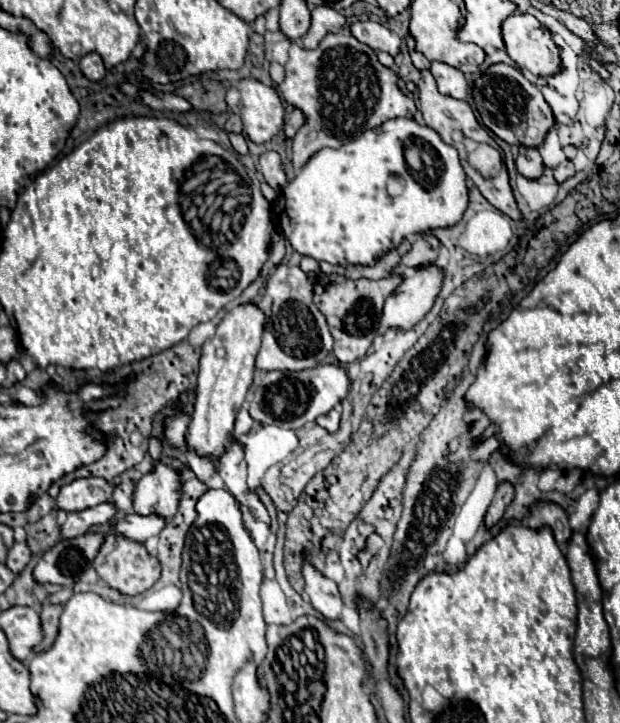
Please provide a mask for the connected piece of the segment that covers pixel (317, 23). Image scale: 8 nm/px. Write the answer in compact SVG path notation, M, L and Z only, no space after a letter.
M328 6L314 8L312 10L312 26L306 32L306 36L302 38L304 48L316 48L326 34L338 32L340 28L344 28L344 24L346 24L346 18L340 12L330 10Z

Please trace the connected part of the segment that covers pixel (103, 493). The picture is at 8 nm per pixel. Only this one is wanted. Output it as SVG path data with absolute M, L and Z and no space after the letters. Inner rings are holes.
M78 478L60 488L56 504L64 512L78 512L102 502L110 502L112 498L110 484L104 478Z

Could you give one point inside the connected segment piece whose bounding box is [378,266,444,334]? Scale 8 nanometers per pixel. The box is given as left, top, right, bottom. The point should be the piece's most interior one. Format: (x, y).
(408, 305)

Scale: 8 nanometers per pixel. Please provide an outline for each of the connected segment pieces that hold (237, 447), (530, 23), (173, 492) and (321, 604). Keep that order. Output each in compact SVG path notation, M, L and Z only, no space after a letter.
M232 442L226 454L218 462L218 474L222 476L228 492L240 500L242 492L246 492L246 460L244 460L244 446L240 442Z
M512 14L502 24L502 38L506 42L506 54L516 62L516 66L524 68L532 76L556 76L562 72L562 54L560 46L552 40L548 28L544 28L534 16L528 14Z
M158 462L156 470L146 474L134 492L134 514L152 516L158 514L170 520L176 514L180 498L178 474L164 462Z
M304 562L302 574L306 578L306 594L310 596L312 606L328 620L342 620L342 596L338 592L338 586L328 580L326 576L322 576L318 570L314 570L314 566L310 566L308 562Z

